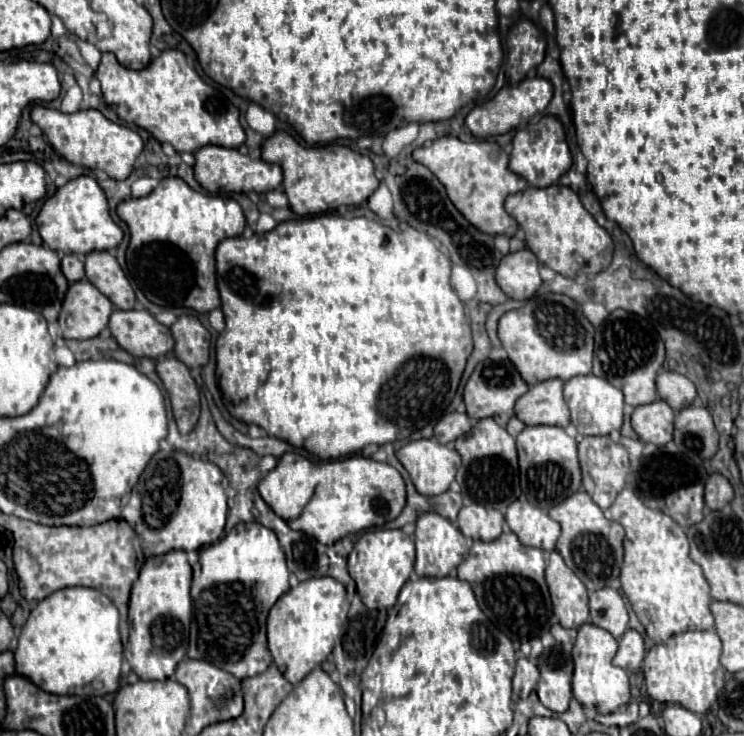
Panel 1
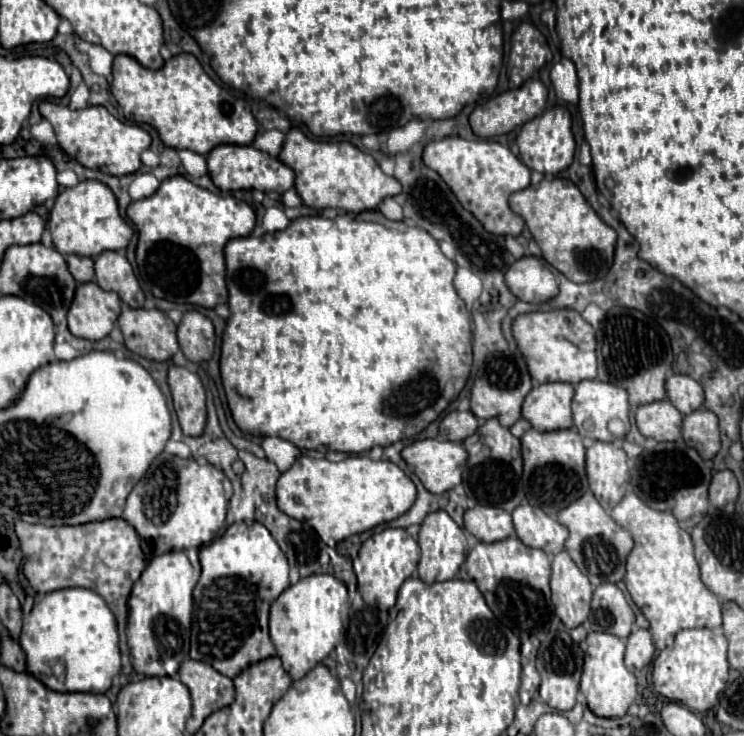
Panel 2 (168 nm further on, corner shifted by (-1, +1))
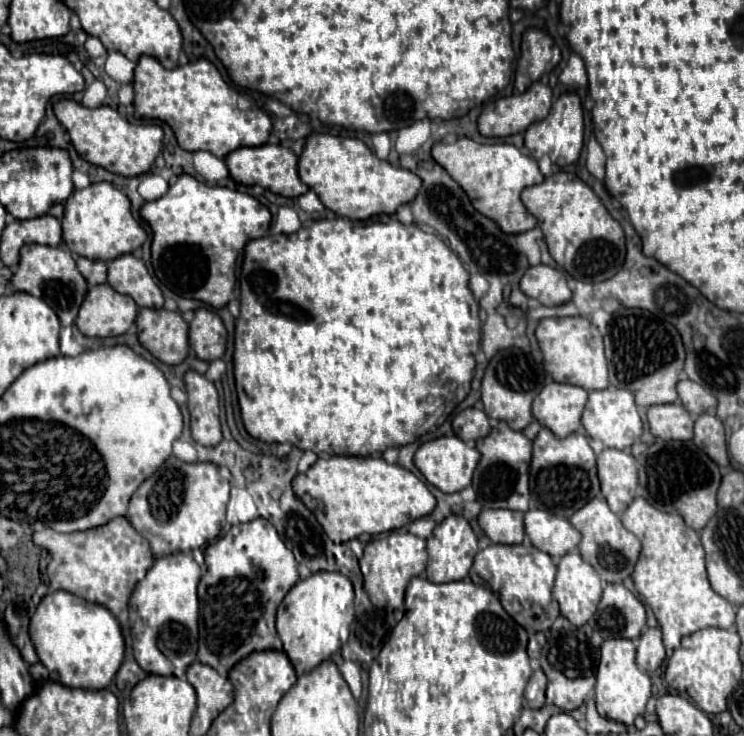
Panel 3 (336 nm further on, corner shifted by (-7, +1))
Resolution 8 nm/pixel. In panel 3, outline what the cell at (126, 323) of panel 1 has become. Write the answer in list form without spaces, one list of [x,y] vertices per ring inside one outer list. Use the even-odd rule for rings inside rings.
[[[140,309],[136,327],[142,347],[162,363],[178,365],[188,355],[188,323],[178,311]]]

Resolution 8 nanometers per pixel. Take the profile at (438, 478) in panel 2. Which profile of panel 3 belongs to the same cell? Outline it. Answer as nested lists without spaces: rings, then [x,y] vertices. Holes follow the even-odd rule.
[[[454,435],[426,441],[424,445],[418,447],[418,451],[414,455],[414,463],[420,469],[420,473],[426,477],[428,483],[438,487],[442,493],[456,493],[456,491],[462,491],[464,487],[468,487],[478,459],[480,459],[480,453],[476,451],[476,447],[470,447],[460,437],[454,437]]]

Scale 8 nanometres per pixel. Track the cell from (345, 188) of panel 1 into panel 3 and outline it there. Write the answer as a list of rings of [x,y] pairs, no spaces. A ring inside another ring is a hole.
[[[326,133],[306,137],[304,151],[298,159],[298,175],[320,197],[324,207],[358,221],[382,213],[392,215],[400,205],[412,201],[420,189],[420,179],[414,173],[378,159],[360,139]]]

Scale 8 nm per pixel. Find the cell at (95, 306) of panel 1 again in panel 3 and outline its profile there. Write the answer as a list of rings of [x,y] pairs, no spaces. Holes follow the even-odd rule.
[[[108,283],[88,289],[80,307],[76,327],[86,337],[116,337],[136,319],[136,303],[132,297],[122,295],[108,287]]]

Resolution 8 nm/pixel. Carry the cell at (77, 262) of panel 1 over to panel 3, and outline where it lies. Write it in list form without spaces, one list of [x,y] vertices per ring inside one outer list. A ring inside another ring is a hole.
[[[78,257],[76,263],[78,263],[78,271],[84,275],[84,279],[88,281],[90,287],[100,285],[100,283],[106,281],[106,271],[108,271],[108,267],[106,267],[104,261],[90,261],[90,259],[86,259],[86,257]]]

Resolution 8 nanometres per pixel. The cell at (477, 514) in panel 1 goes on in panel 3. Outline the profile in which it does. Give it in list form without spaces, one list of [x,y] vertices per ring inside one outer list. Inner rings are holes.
[[[482,509],[478,525],[492,543],[520,543],[524,539],[524,513],[510,509]]]

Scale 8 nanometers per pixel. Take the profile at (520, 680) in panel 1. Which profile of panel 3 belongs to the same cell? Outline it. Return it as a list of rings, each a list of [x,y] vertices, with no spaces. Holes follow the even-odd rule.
[[[534,671],[526,687],[526,699],[532,709],[540,709],[544,705],[544,691],[546,691],[546,675],[544,671]]]

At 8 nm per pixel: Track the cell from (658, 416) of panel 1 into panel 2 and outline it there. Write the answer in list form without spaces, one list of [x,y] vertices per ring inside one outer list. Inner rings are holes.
[[[662,399],[638,407],[636,423],[644,437],[652,437],[656,441],[676,441],[680,437],[682,415],[668,399]]]

